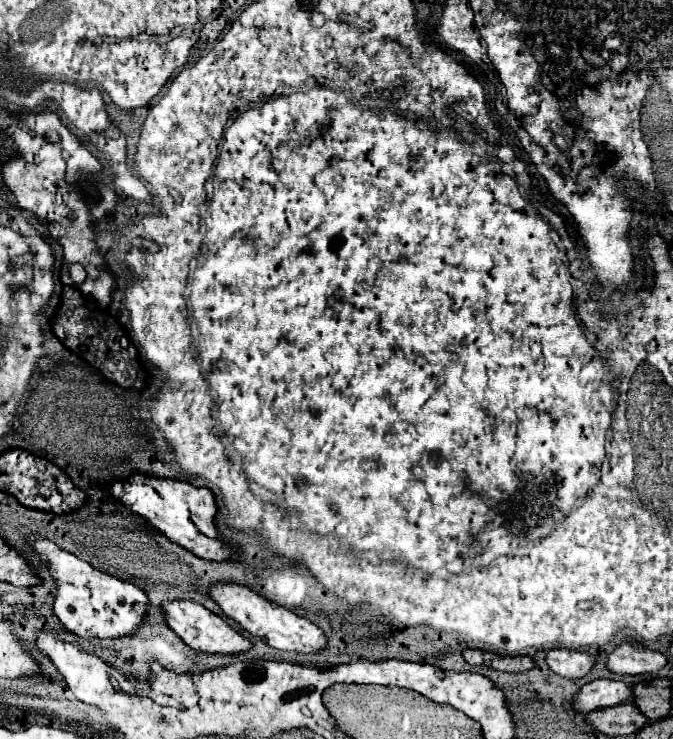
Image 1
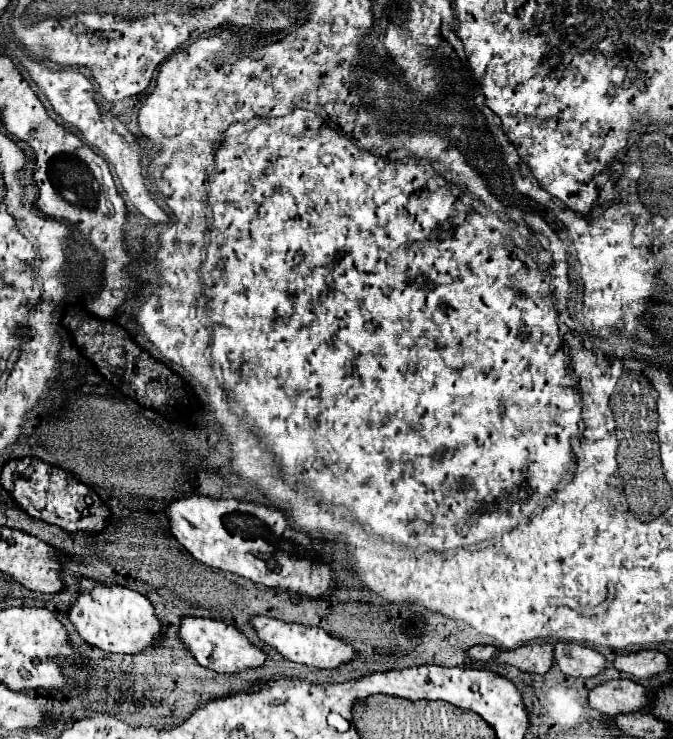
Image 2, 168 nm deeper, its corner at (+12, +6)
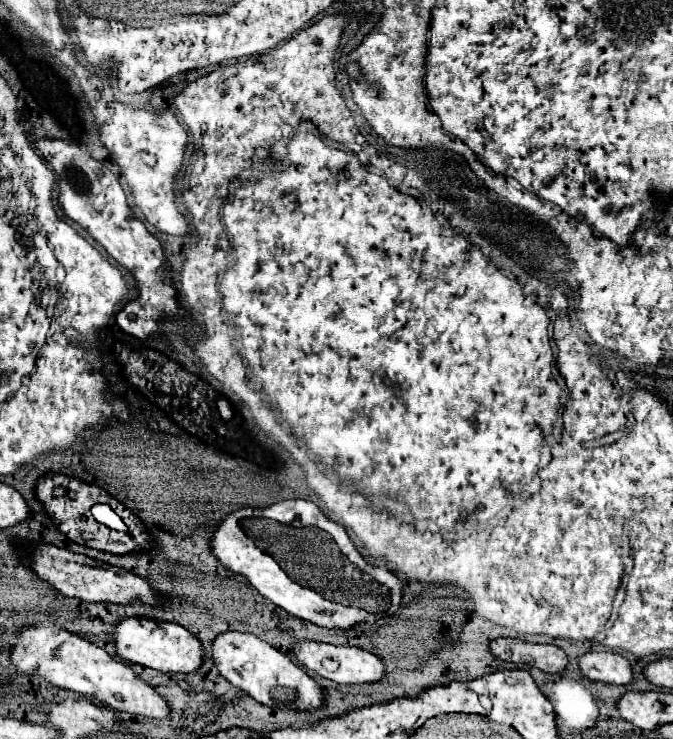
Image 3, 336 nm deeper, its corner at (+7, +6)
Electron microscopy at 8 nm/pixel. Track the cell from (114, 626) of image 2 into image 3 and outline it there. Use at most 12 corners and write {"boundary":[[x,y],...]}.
{"boundary":[[173,621],[113,623],[123,661],[191,673],[201,643]]}

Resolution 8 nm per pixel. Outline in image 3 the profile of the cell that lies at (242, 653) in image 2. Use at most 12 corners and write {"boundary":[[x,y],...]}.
{"boundary":[[251,633],[213,639],[217,671],[255,701],[293,689],[303,709],[321,687],[289,657]]}

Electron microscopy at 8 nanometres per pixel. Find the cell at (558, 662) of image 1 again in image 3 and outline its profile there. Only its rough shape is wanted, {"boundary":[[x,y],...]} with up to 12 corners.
{"boundary":[[589,651],[577,659],[583,677],[625,685],[631,665],[625,657]]}

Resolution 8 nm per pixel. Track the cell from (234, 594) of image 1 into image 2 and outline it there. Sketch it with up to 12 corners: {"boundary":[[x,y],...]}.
{"boundary":[[254,617],[264,643],[286,659],[336,669],[352,645],[320,627]]}

